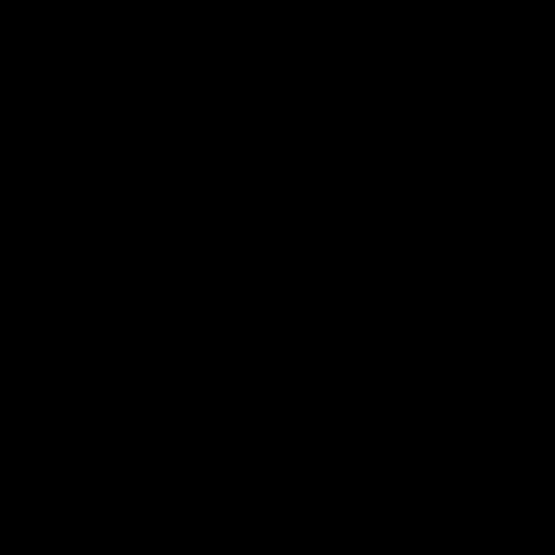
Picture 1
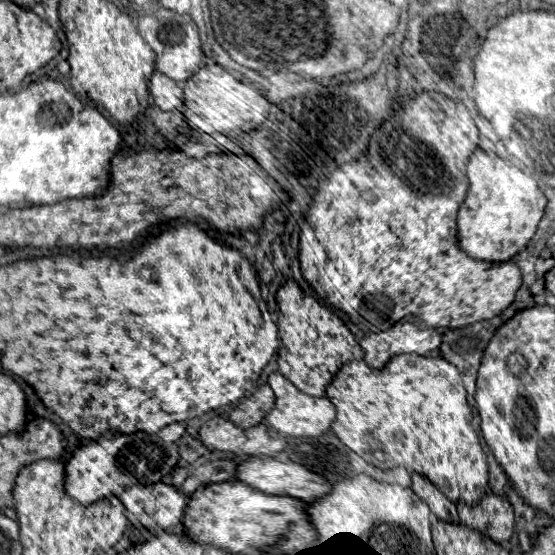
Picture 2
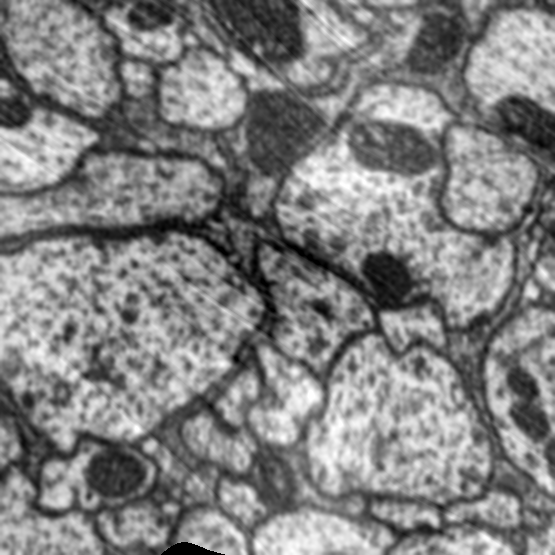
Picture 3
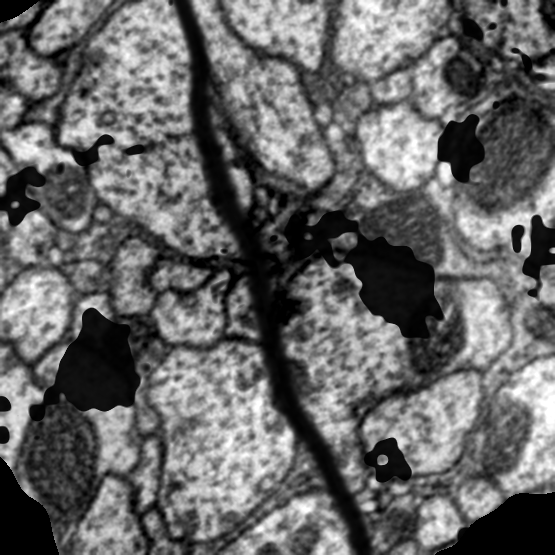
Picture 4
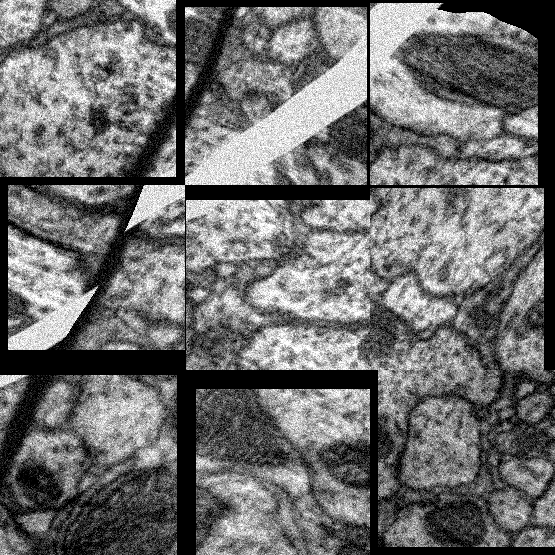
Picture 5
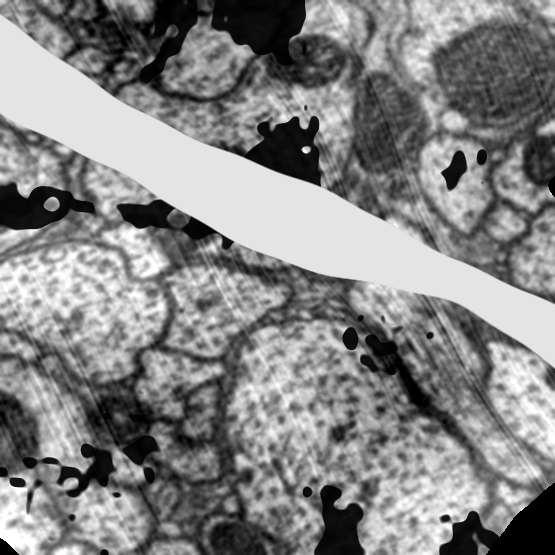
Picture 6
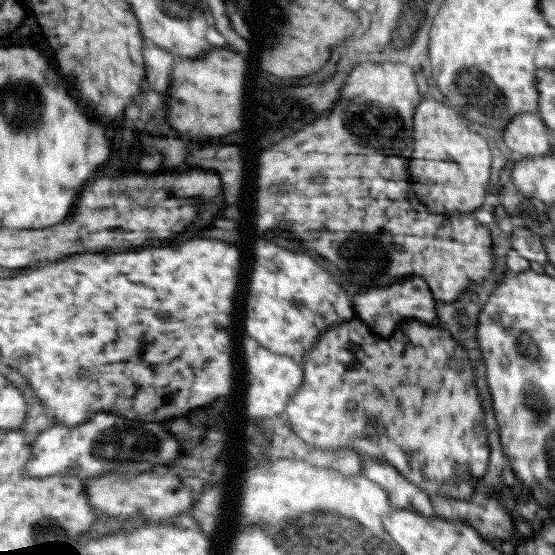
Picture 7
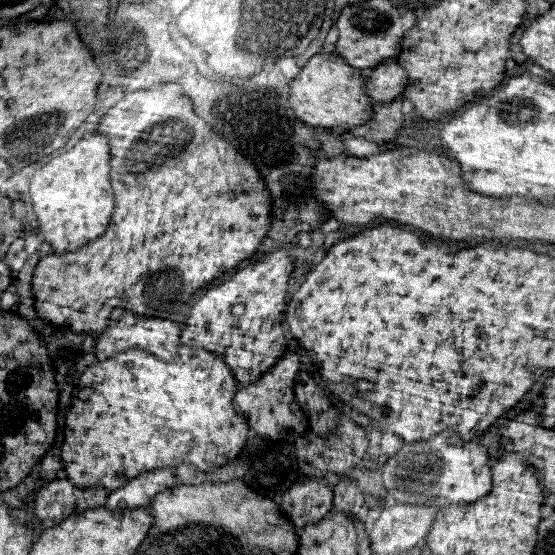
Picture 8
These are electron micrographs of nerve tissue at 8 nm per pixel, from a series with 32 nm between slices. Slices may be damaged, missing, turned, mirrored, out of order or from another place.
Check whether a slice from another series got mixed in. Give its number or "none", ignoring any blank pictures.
none

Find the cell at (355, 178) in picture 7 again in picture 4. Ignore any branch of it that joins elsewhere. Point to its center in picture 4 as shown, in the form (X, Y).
(361, 330)

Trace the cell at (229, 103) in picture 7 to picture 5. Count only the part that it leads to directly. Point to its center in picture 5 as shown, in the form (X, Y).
(117, 414)

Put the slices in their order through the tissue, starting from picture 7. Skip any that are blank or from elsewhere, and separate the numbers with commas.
7, 4, 3, 6, 5, 8, 2

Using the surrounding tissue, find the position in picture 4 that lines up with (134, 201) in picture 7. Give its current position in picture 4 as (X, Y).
(283, 107)

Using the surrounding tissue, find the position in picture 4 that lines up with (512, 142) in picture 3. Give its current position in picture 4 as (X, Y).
(472, 433)

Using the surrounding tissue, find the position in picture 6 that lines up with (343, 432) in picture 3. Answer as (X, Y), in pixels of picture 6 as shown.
(114, 345)

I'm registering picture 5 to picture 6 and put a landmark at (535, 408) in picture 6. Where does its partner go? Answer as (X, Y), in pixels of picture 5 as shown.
(13, 263)

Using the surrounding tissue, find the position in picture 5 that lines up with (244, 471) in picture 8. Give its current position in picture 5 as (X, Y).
(380, 130)

